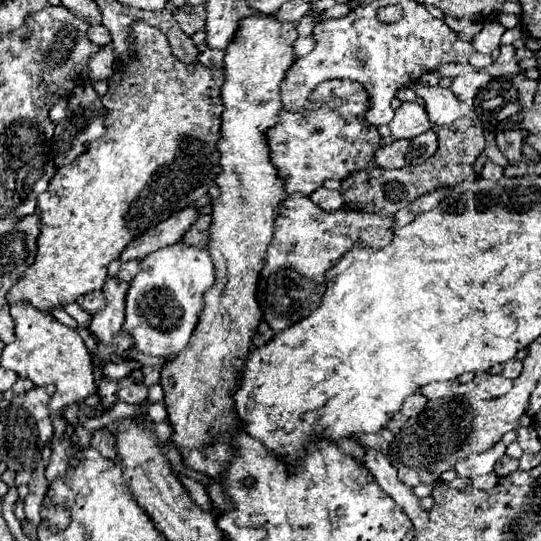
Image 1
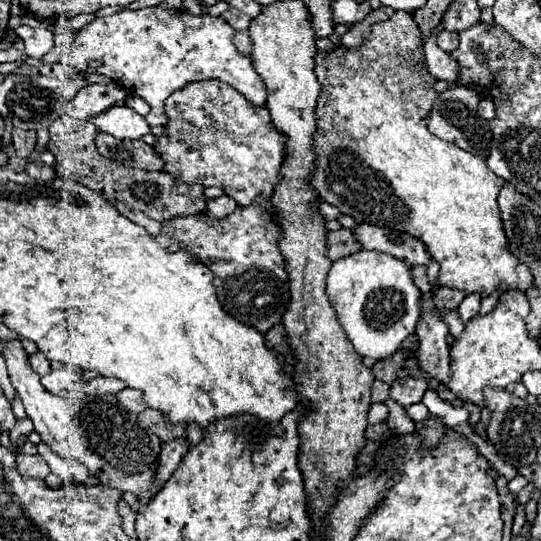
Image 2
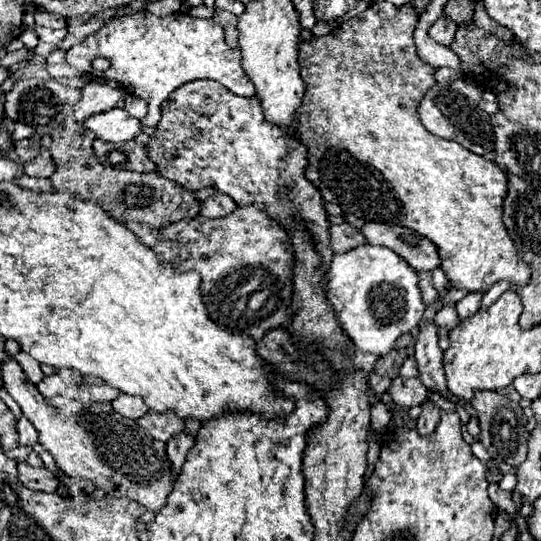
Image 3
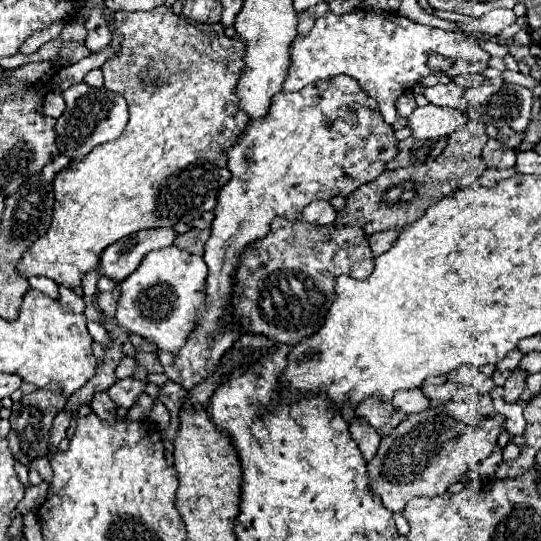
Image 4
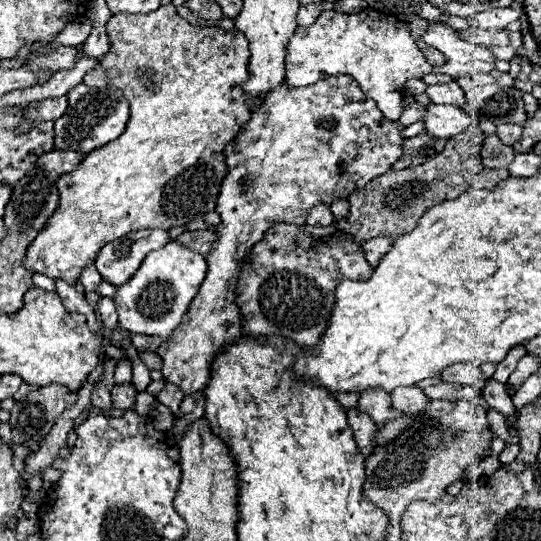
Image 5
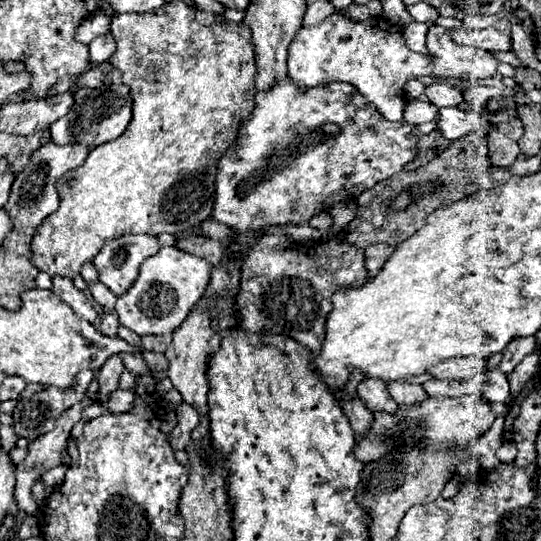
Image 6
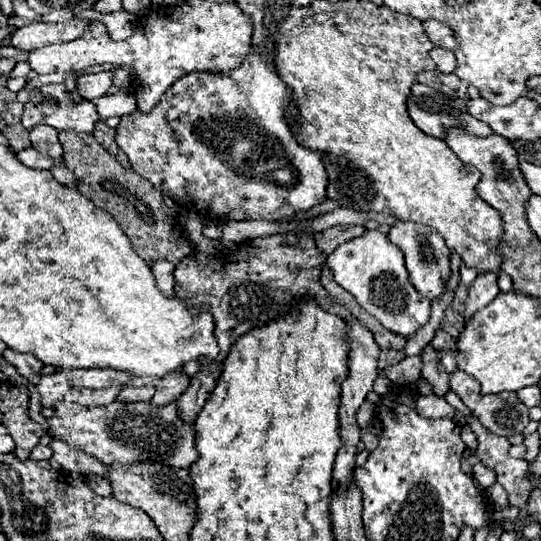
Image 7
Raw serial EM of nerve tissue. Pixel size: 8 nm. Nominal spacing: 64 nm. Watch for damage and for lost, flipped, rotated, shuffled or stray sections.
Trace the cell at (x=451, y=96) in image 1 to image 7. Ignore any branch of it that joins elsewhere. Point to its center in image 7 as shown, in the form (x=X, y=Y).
(x=89, y=87)

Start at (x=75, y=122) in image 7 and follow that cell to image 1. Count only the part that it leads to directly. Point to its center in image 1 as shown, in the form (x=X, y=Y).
(x=412, y=119)

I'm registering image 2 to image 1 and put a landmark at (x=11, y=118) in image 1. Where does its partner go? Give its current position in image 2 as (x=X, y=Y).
(x=531, y=115)

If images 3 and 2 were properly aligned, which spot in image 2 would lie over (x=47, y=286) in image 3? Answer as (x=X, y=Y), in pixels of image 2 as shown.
(x=61, y=279)

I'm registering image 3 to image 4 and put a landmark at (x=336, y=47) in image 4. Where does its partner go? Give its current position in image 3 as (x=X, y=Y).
(x=199, y=52)

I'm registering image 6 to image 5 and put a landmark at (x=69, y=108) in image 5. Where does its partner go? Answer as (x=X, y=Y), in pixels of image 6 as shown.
(x=71, y=107)

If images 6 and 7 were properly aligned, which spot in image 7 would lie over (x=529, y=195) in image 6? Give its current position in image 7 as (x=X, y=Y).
(x=27, y=188)

